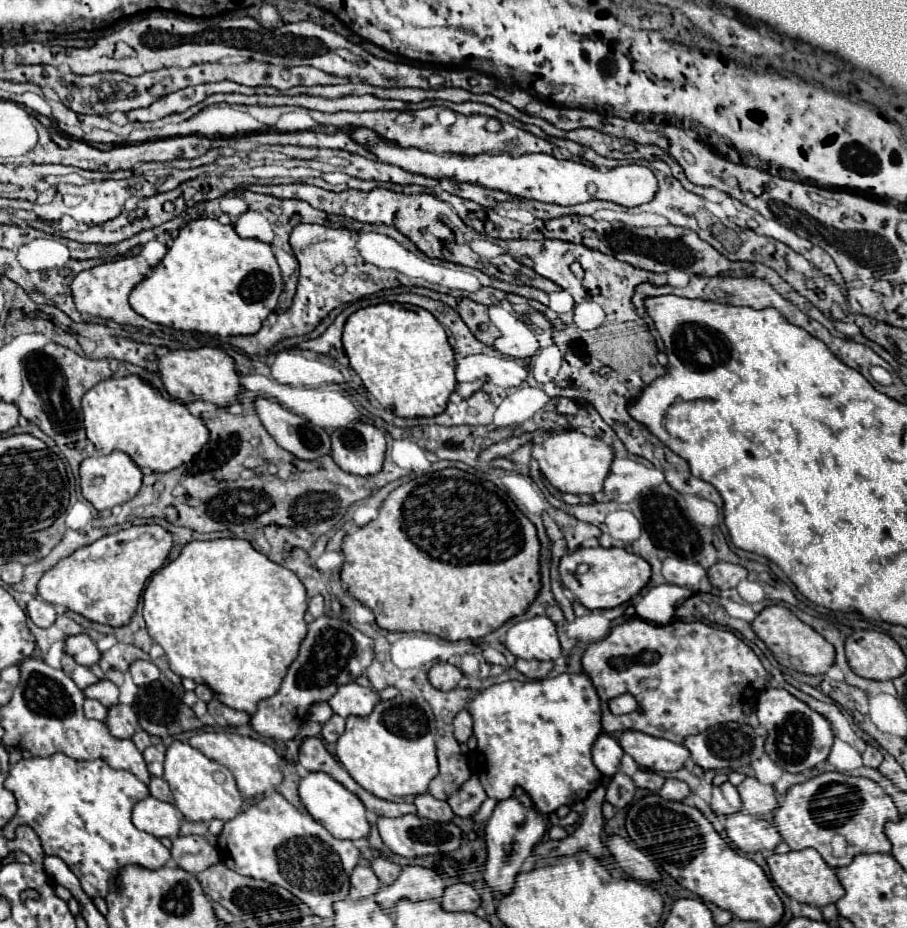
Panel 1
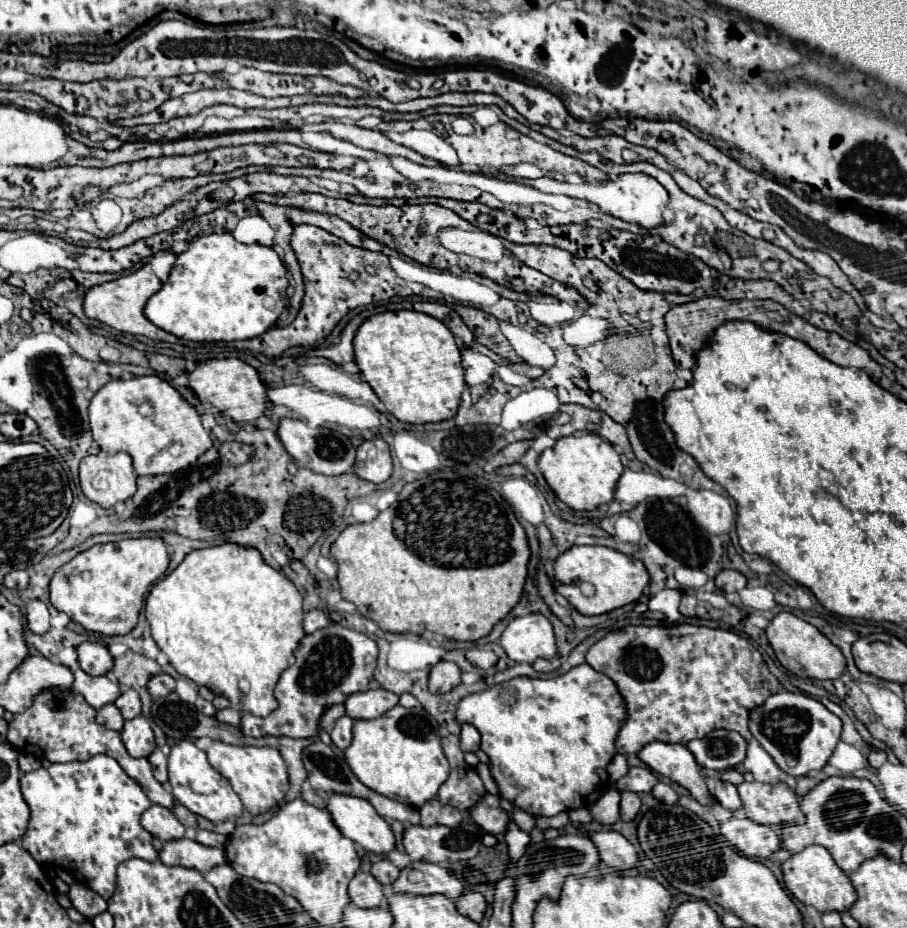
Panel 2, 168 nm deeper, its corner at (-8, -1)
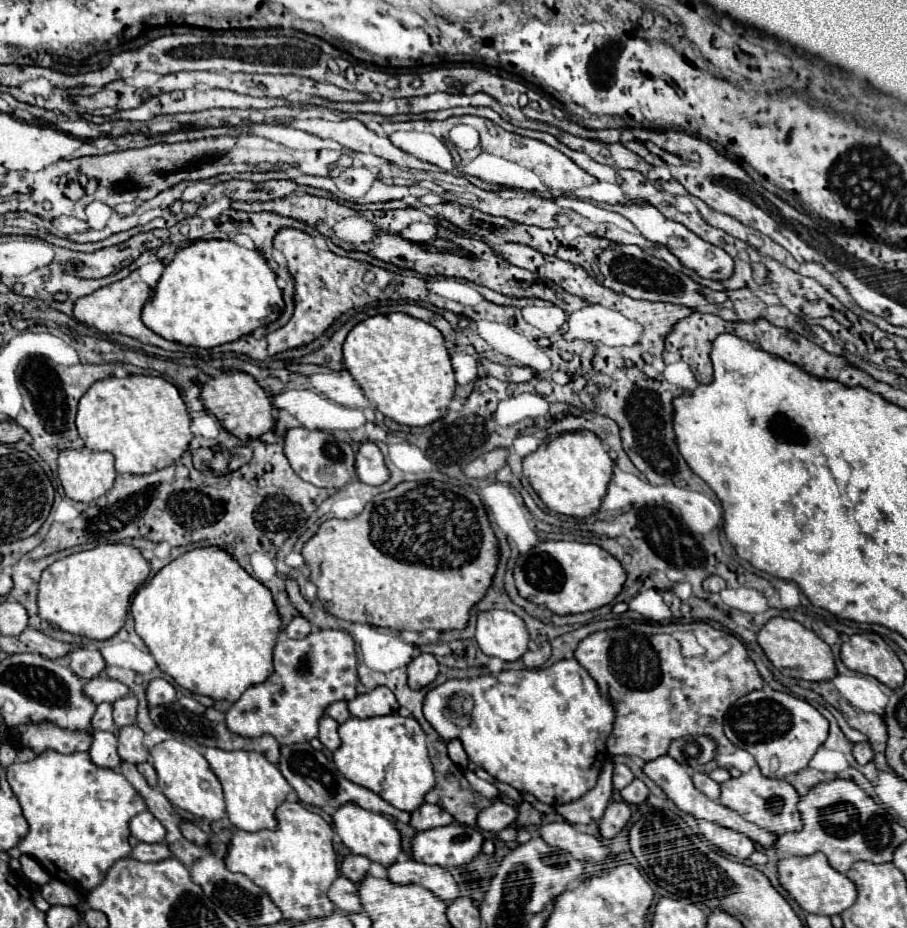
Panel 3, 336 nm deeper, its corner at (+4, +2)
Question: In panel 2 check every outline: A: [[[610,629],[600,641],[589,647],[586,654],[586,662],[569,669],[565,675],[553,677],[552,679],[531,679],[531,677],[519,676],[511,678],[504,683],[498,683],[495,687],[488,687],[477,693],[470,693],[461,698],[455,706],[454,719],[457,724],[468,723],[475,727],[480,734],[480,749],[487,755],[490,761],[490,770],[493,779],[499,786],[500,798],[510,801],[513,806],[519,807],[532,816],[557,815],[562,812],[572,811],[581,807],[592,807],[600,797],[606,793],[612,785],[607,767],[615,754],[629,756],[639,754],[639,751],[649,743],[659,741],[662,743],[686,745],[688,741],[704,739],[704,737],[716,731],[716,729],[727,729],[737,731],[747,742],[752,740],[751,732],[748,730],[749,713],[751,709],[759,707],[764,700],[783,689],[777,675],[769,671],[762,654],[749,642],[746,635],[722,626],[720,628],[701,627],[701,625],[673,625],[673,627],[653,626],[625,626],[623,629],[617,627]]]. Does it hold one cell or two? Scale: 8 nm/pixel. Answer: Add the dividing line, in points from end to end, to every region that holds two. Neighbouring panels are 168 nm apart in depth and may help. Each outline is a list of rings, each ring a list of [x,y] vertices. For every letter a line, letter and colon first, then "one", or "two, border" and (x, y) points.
A: two, border (585, 662), (614, 682), (626, 705), (627, 716), (614, 743), (617, 753)

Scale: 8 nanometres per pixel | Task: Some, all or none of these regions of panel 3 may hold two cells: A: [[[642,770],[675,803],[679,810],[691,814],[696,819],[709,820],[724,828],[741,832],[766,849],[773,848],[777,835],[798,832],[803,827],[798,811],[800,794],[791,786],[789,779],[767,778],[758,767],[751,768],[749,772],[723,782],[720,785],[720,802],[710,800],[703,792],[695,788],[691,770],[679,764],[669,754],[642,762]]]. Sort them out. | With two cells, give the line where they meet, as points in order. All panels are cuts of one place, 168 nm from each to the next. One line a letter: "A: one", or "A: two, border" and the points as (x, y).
A: two, border (719, 802), (734, 809), (748, 821), (776, 835)

